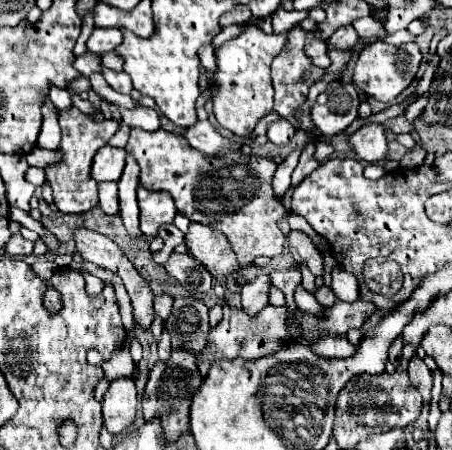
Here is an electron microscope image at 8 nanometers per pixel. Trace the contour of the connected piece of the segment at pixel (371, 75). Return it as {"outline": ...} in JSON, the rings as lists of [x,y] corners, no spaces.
{"outline":[[[377,41],[377,43],[371,43],[361,49],[357,65],[355,65],[353,83],[357,87],[361,87],[369,97],[389,103],[411,85],[411,81],[417,75],[419,63],[421,63],[421,51],[419,51],[417,43],[403,43],[397,47],[397,45]]]}

